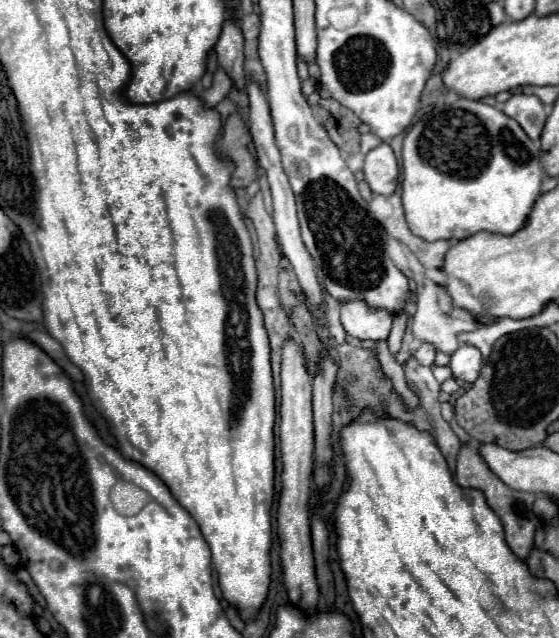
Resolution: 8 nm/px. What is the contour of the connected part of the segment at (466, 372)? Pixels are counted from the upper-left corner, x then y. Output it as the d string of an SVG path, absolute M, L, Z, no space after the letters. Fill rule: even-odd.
M462 344L452 356L450 356L450 370L454 378L464 382L474 382L482 368L482 354L478 348L470 344Z

